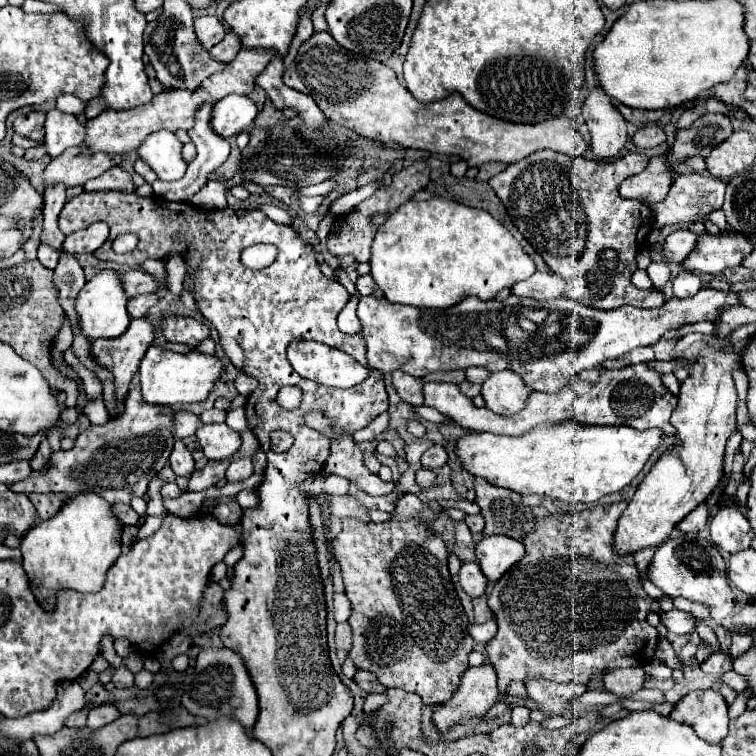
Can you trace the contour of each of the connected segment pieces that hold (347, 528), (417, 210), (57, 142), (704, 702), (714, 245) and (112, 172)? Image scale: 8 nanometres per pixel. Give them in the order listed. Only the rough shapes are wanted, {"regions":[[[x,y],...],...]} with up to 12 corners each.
{"regions":[[[403,496],[331,542],[357,668],[451,698],[473,638]],[[409,200],[369,264],[389,302],[491,300],[535,272],[489,212]],[[47,112],[45,148],[59,156],[79,146],[85,124],[73,114]],[[697,690],[671,718],[709,744],[727,736],[727,702],[717,690]],[[739,234],[699,236],[685,270],[721,274],[751,254]],[[113,166],[85,182],[85,192],[135,192],[131,174]]]}

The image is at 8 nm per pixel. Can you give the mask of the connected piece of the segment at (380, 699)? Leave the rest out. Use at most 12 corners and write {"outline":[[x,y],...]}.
{"outline":[[385,693],[368,694],[363,708],[371,712],[387,701]]}

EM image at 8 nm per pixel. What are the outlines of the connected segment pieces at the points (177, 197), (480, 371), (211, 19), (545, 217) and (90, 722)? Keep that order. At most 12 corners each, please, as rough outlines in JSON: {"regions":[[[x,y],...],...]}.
{"regions":[[[211,108],[189,130],[197,158],[177,182],[153,182],[157,196],[183,202],[227,160],[229,144],[209,126]],[[467,368],[469,382],[483,384],[491,376],[487,368]],[[215,16],[195,18],[193,30],[207,50],[219,44],[225,28]],[[539,150],[489,186],[565,296],[657,308],[631,284],[647,156]],[[113,704],[89,710],[87,726],[101,728],[121,714]]]}

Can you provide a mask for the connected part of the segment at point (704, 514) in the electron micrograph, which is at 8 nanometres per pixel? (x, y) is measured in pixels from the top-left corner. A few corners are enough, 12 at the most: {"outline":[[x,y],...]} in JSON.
{"outline":[[699,504],[677,524],[681,532],[699,532],[709,518],[707,506]]}

